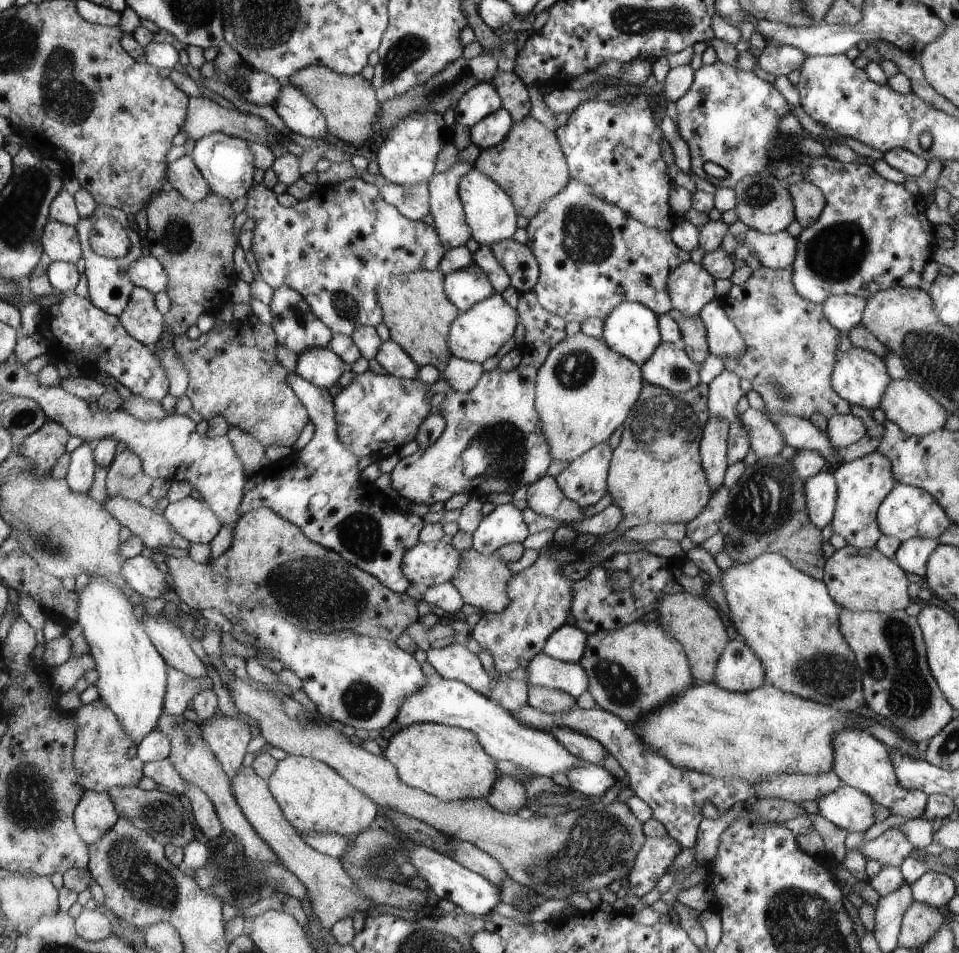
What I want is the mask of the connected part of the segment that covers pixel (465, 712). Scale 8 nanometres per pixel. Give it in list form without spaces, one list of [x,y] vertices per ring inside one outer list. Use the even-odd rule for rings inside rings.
[[[440,677],[428,681],[420,690],[408,695],[401,703],[395,721],[401,727],[418,723],[438,723],[472,731],[492,758],[510,760],[522,769],[546,778],[552,779],[554,774],[567,775],[575,766],[586,762],[560,744],[550,731],[521,723],[509,710],[469,686]]]

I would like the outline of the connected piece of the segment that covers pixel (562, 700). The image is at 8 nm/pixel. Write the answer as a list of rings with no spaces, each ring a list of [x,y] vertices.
[[[538,685],[528,686],[528,705],[544,713],[550,713],[551,715],[563,713],[577,704],[577,699],[568,693],[542,688]]]

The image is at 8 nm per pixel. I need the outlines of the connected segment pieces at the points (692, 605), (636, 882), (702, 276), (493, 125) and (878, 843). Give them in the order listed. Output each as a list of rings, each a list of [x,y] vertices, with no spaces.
[[[678,593],[664,595],[660,599],[656,611],[660,613],[658,622],[665,626],[665,629],[668,629],[668,632],[686,648],[694,680],[702,680],[702,682],[706,682],[705,684],[714,681],[715,668],[730,640],[729,632],[726,632],[726,626],[724,626],[720,614],[716,612],[716,608],[712,608],[708,602],[704,602],[704,597]]]
[[[668,834],[646,837],[634,859],[632,870],[627,874],[629,894],[639,897],[648,894],[667,873],[680,851],[681,844]]]
[[[691,259],[672,269],[667,289],[676,310],[685,317],[702,312],[717,298],[714,291],[715,279],[701,263]]]
[[[504,107],[469,128],[471,142],[481,151],[499,145],[514,128],[514,119]]]
[[[897,827],[886,830],[875,840],[866,842],[860,832],[848,832],[844,839],[847,850],[860,850],[863,856],[882,863],[884,867],[900,867],[902,862],[910,856],[915,846],[905,837]]]

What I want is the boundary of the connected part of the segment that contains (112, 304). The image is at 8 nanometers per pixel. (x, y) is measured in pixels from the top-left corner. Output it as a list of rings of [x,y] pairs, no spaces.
[[[96,205],[95,212],[96,216],[106,215],[107,217],[115,218],[126,229],[128,238],[130,239],[130,250],[124,258],[107,259],[106,257],[97,255],[90,246],[89,236],[93,218],[81,218],[74,226],[78,231],[78,240],[82,243],[82,253],[85,260],[84,273],[88,279],[89,301],[99,307],[100,310],[117,317],[127,308],[131,293],[134,292],[135,286],[130,280],[128,267],[132,261],[138,260],[142,256],[142,250],[140,250],[140,236],[134,232],[135,226],[133,225],[132,218],[123,210],[108,205]]]

